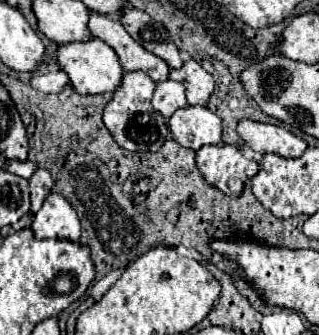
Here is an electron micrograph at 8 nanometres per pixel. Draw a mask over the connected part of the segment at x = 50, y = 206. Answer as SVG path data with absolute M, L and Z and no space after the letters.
M48 194L44 200L44 206L34 216L32 234L40 240L44 238L60 238L78 242L80 238L80 220L74 212L74 208L60 196L60 194Z

